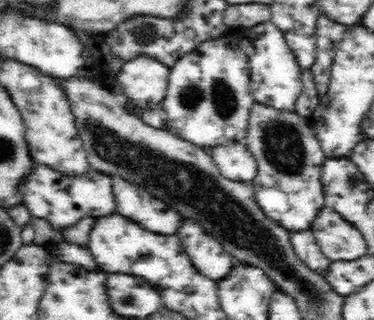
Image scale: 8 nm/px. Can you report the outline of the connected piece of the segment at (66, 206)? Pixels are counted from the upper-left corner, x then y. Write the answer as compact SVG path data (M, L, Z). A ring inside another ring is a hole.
M32 161L31 169L18 179L16 185L16 191L32 217L47 219L60 232L76 226L86 216L96 219L115 212L111 177L106 173L90 169L78 176L68 176L46 164Z

